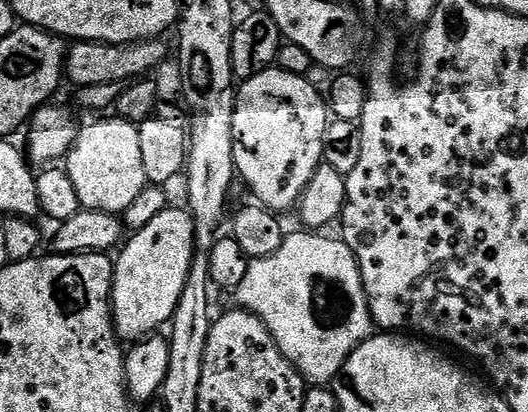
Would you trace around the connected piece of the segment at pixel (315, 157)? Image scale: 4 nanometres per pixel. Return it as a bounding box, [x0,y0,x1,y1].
[233,67,331,215]

